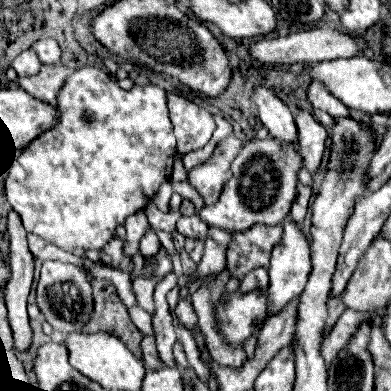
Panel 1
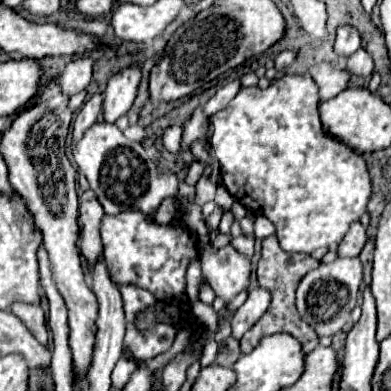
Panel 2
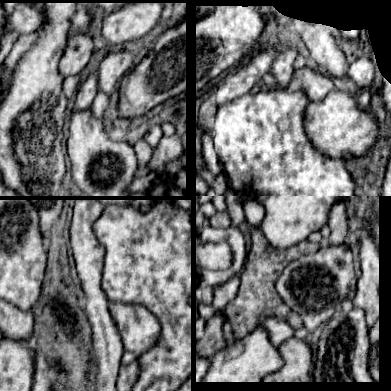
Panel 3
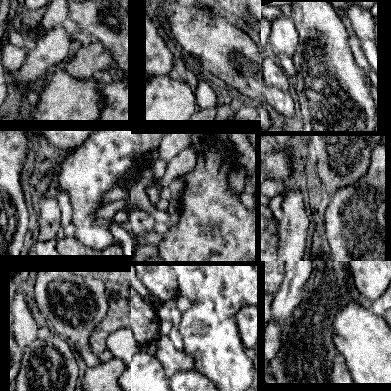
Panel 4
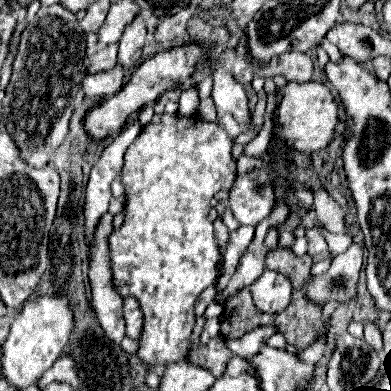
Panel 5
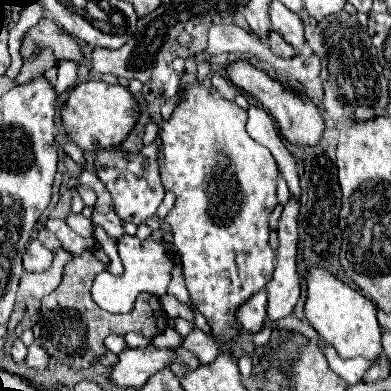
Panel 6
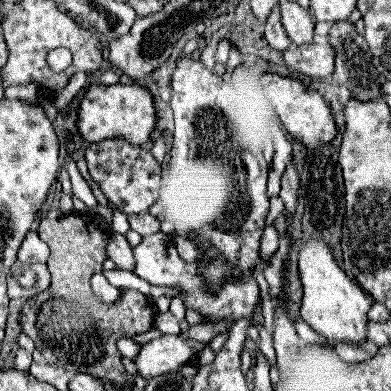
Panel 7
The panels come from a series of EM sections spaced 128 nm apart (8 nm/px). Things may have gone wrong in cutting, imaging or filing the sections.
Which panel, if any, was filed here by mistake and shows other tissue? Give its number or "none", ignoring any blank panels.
none

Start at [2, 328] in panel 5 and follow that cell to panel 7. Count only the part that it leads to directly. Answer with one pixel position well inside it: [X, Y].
[377, 312]

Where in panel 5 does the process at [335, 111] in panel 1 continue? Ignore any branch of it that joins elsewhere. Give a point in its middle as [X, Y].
[95, 14]

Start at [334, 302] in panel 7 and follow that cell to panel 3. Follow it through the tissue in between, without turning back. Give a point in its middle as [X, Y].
[6, 379]

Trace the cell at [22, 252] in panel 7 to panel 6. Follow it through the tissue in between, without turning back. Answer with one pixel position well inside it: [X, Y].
[36, 259]

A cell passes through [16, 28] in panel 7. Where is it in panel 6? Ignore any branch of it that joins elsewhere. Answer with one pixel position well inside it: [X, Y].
[46, 34]

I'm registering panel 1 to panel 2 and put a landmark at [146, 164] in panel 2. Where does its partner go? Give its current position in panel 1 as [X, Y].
[244, 164]

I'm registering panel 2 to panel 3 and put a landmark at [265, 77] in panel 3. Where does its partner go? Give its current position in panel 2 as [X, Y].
[266, 71]

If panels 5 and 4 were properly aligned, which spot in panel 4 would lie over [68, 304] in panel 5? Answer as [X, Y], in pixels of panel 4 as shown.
[326, 295]

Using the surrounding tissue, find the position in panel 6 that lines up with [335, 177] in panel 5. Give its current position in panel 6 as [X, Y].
[55, 177]

